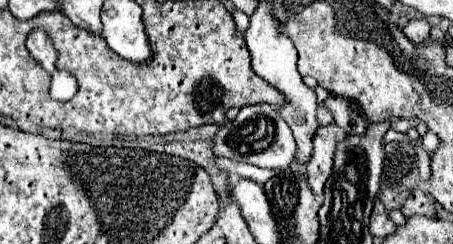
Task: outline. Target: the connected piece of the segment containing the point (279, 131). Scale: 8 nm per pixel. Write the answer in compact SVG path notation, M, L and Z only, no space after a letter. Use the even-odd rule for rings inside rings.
M256 104L240 108L234 122L228 122L226 126L218 128L218 132L212 138L212 152L214 156L228 156L232 160L248 162L260 168L284 170L296 156L296 142L288 124L278 114L276 106Z

